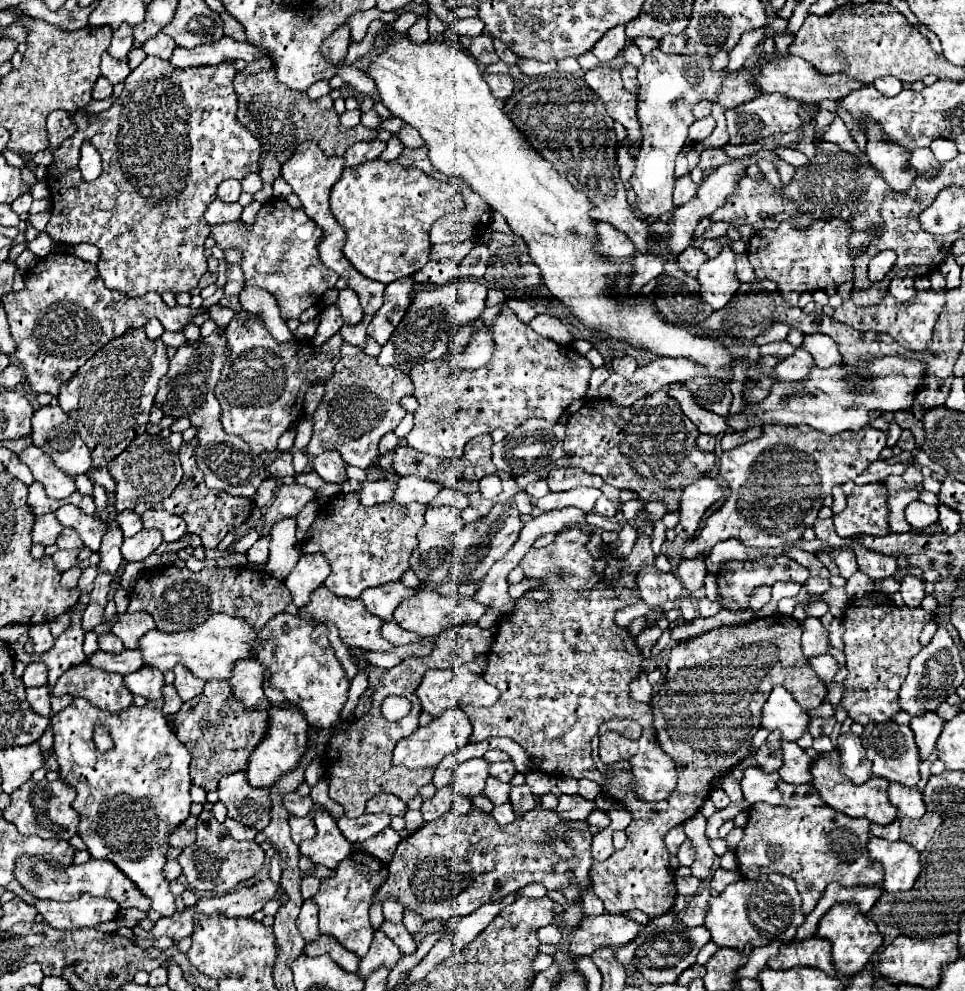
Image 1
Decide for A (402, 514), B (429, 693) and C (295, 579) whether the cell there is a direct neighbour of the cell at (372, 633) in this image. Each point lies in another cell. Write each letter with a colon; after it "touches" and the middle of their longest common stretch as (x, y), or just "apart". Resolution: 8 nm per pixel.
A: touches (338, 595)
B: apart
C: touches (310, 595)

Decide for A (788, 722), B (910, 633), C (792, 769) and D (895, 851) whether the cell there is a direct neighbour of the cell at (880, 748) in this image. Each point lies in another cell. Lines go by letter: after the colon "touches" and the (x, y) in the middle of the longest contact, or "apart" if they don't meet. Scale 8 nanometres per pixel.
A: apart
B: touches (877, 722)
C: apart
D: apart

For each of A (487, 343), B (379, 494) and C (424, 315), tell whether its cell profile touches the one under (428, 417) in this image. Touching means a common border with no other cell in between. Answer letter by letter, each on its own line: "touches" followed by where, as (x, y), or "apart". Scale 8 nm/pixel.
A: touches (491, 356)
B: apart
C: touches (423, 362)

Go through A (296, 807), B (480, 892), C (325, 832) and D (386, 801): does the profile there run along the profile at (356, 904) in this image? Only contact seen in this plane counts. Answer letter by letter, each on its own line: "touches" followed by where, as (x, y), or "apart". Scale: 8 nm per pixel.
A: apart
B: touches (386, 878)
C: touches (342, 859)
D: apart

